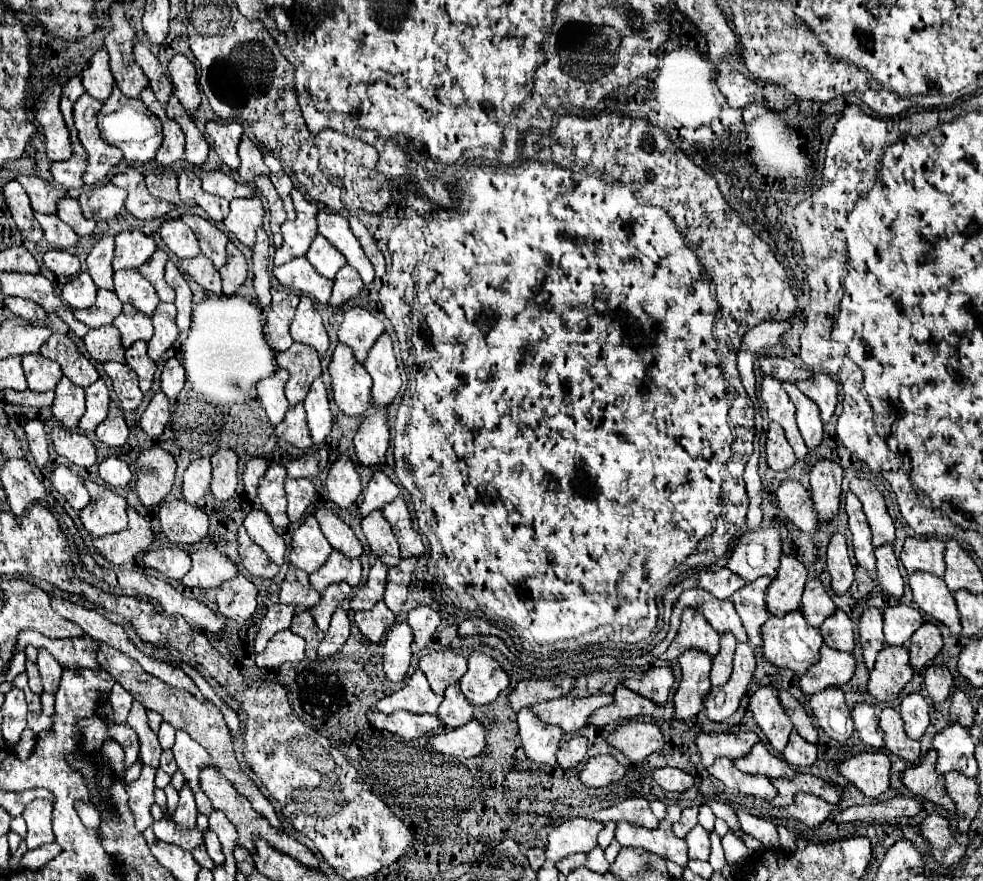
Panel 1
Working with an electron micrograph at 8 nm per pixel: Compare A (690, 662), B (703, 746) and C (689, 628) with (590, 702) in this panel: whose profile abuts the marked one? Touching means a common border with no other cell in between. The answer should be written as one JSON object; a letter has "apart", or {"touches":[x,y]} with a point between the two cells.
{"A":"apart","B":"apart","C":"apart"}

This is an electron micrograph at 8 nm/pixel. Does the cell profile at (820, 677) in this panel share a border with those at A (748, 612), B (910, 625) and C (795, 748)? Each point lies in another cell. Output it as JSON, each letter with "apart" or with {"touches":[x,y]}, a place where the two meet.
{"A":"apart","B":"apart","C":"apart"}

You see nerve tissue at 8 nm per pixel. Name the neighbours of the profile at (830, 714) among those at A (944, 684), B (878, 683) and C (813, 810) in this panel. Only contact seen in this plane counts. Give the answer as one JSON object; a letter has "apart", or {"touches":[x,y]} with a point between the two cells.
{"A":"apart","B":"apart","C":"apart"}

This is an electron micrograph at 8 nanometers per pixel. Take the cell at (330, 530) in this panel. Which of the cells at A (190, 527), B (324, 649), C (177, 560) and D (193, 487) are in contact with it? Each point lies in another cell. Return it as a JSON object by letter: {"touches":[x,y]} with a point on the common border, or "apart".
{"A":"apart","B":"apart","C":"apart","D":"apart"}

